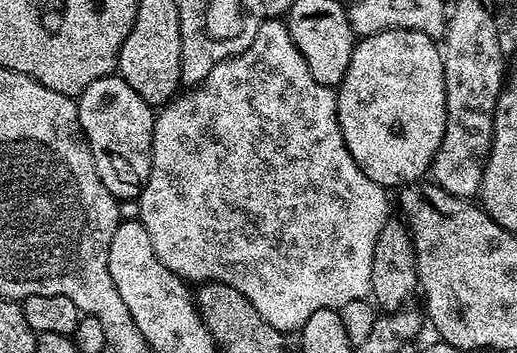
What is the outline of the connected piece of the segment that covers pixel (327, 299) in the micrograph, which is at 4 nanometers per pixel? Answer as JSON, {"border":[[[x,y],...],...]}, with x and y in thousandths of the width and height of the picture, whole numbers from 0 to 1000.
{"border":[[[532,51],[518,54],[505,74],[501,93],[493,93],[493,116],[485,116],[485,127],[478,127],[478,139],[470,139],[470,150],[462,150],[455,161],[416,184],[416,195],[408,195],[408,207],[400,207],[400,218],[385,241],[344,266],[340,278],[321,292],[317,303],[302,317],[296,343],[292,501],[288,504],[288,521],[275,535],[269,555],[269,578],[273,575],[269,618],[275,637],[284,649],[284,671],[292,683],[292,705],[300,717],[300,728],[308,728],[308,739],[315,739],[315,751],[323,751],[323,762],[331,762],[331,773],[338,773],[348,790],[356,790],[373,807],[402,799],[424,799],[431,807],[443,807],[478,841],[485,864],[501,881],[509,909],[520,912],[545,943],[561,943],[559,938],[574,943],[580,941],[582,926],[594,909],[594,898],[602,898],[602,887],[611,887],[617,875],[658,875],[663,864],[671,864],[671,853],[694,853],[696,847],[716,844],[718,728],[725,728],[725,683],[733,683],[733,657],[739,654],[741,637],[749,623],[756,618],[756,598],[752,598],[756,564],[750,564],[745,552],[750,552],[747,533],[737,530],[725,513],[718,513],[718,501],[710,501],[710,490],[687,456],[687,445],[679,445],[679,433],[671,422],[671,399],[663,399],[663,365],[656,365],[656,331],[652,329],[650,255],[632,241],[617,241],[617,229],[609,229],[609,218],[602,218],[602,195],[594,195],[594,173],[586,173],[586,150],[578,150],[578,139],[571,139],[571,116],[563,116],[557,62]]]}

